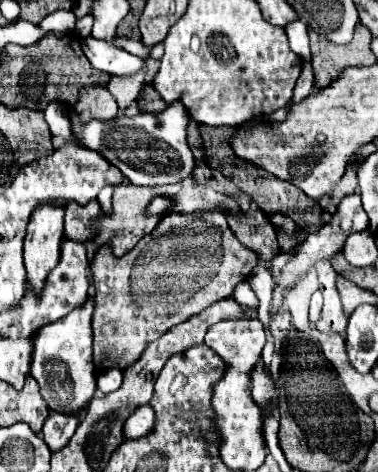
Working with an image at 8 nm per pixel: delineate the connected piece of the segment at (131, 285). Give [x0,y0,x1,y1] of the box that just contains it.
[92,209,258,373]

